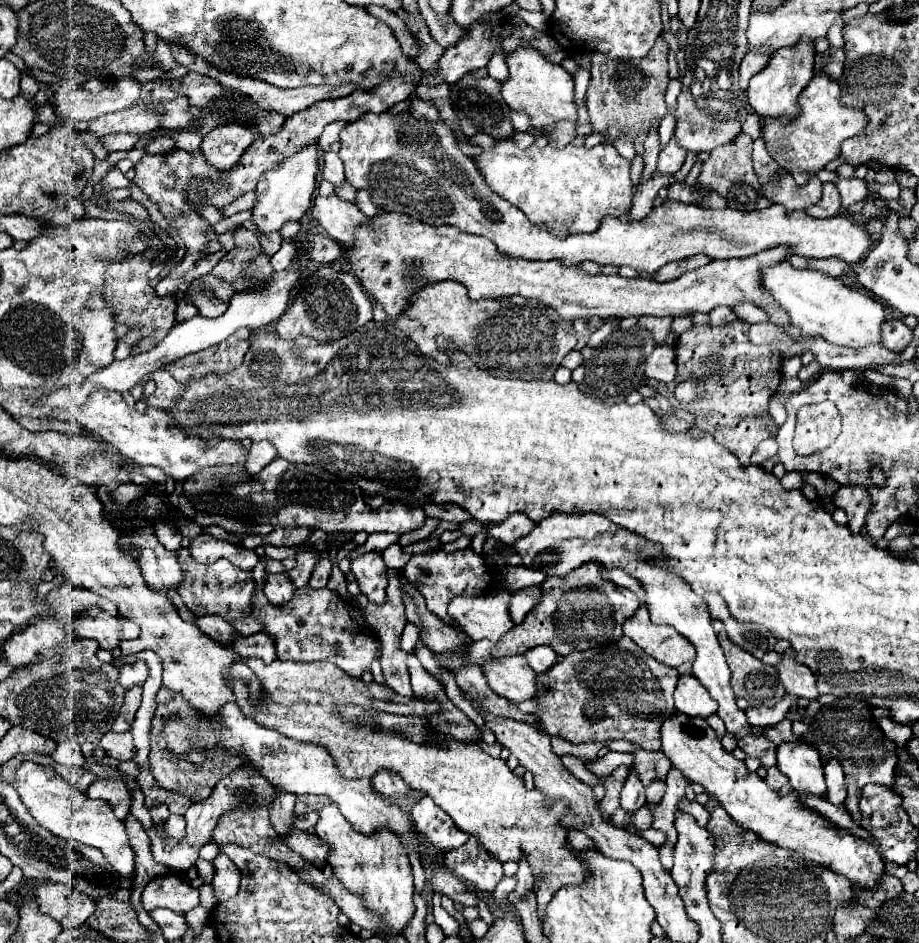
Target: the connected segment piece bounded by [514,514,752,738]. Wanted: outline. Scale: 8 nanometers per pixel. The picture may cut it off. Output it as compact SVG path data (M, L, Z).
M554 514L538 522L538 526L524 538L516 540L516 552L524 558L524 566L530 570L540 570L548 576L564 576L574 568L580 568L586 562L598 562L604 568L620 566L632 578L640 582L646 592L646 606L650 610L650 618L654 624L668 624L676 628L682 636L686 636L696 646L696 660L694 660L694 676L704 684L710 696L718 702L718 716L724 720L726 730L736 734L736 738L744 738L752 734L752 726L748 724L744 712L734 702L734 692L730 688L730 670L724 660L722 648L712 628L712 620L702 596L694 594L692 588L686 584L684 578L678 574L650 564L652 558L660 556L662 550L656 542L648 542L642 536L628 532L626 528L618 528L608 518L598 514L584 514L584 516L566 516Z

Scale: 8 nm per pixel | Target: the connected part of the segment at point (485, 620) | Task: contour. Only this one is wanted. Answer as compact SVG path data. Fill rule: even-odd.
M498 592L494 596L482 594L474 598L454 598L448 604L448 612L472 640L488 638L490 642L498 642L514 628L508 604L510 596L510 592Z

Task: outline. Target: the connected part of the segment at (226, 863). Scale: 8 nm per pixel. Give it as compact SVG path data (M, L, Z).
M220 852L212 860L212 866L214 866L212 888L214 888L216 898L220 902L230 900L232 896L236 896L236 892L240 888L240 872L238 872L238 868L234 866L234 862L228 856L224 856L224 852Z

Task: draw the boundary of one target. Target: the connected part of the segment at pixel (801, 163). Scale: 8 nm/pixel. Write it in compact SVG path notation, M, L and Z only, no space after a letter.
M816 74L798 96L798 114L794 118L762 118L762 138L770 156L794 176L796 184L806 184L830 160L838 158L840 144L846 138L858 136L866 128L864 114L840 104L840 86L828 74Z

